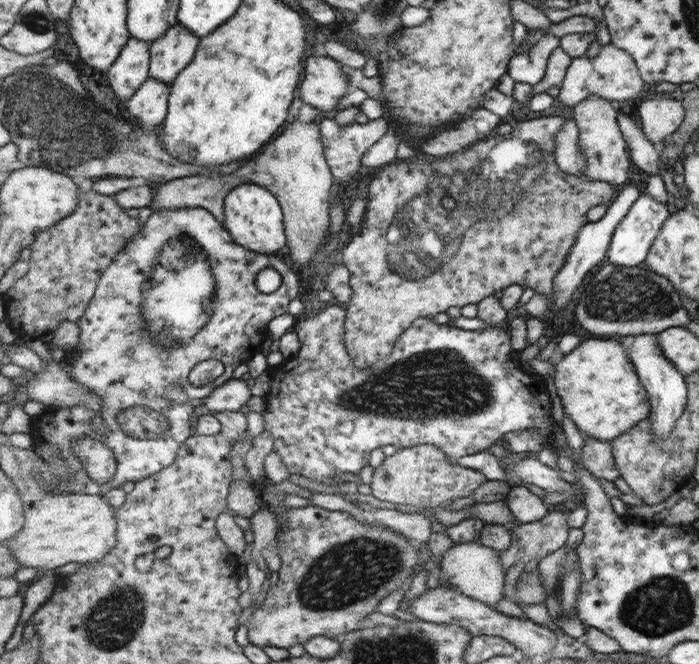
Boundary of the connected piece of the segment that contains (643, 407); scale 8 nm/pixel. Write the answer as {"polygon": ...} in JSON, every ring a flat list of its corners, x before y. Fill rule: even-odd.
{"polygon":[[611,339,581,340,568,354,554,364,553,386,562,404,563,412,573,421,576,429,598,441,611,442,633,426,642,423,650,414,648,394,638,380,637,370,629,359,626,343,618,343]]}

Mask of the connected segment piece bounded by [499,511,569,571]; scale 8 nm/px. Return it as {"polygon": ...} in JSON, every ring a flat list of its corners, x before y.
{"polygon":[[549,511,534,522,513,522,508,529,510,545,500,554,500,565,507,571,519,561,548,555,564,545,567,530,567,516,559,511]]}

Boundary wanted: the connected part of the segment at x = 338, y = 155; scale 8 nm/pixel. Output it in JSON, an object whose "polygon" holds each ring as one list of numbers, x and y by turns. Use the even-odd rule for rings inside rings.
{"polygon":[[381,117,368,120,365,124,357,124,355,122,348,125,340,125,337,119,323,119,321,122,322,139,326,146,326,159,330,164,330,169,334,173,334,184,347,188,351,184,351,188,355,188,355,180,359,180,359,172,363,172,361,166,361,155,371,146,375,144,386,131,387,121]]}

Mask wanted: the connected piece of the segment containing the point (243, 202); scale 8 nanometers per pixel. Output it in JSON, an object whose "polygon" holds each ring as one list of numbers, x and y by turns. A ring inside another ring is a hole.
{"polygon":[[243,183,235,187,225,198,225,214,224,226,237,245,265,255,275,255,283,246,288,246,282,204,263,185]]}

